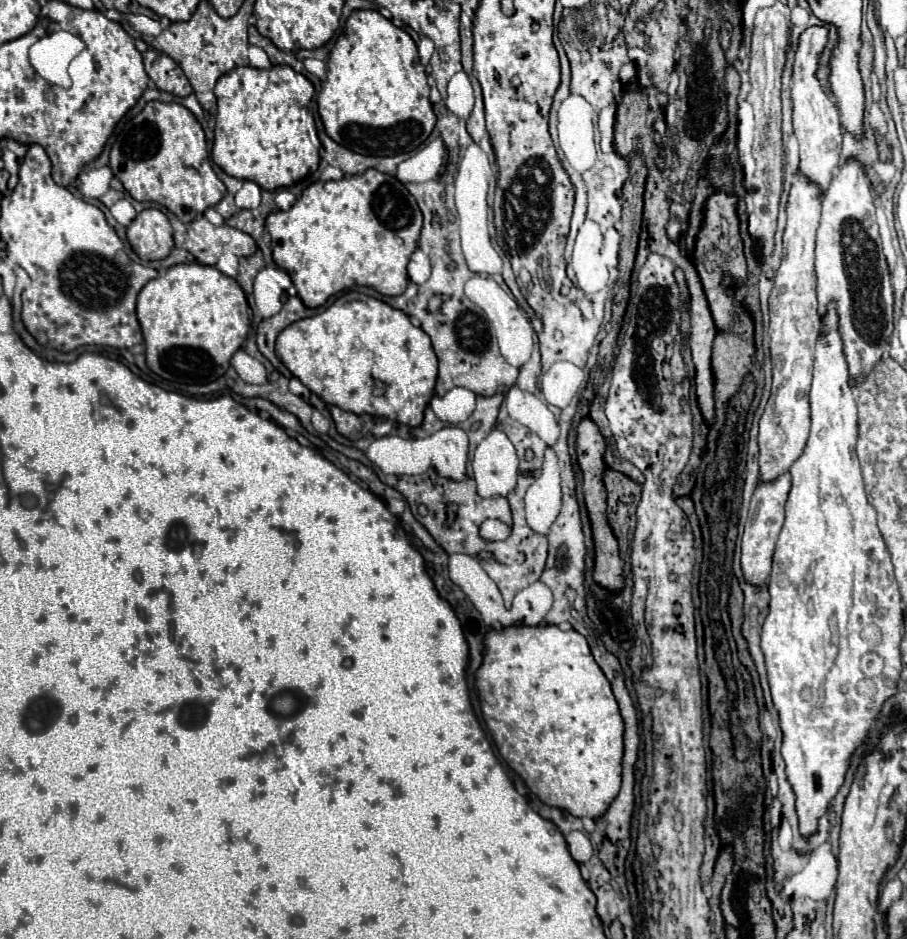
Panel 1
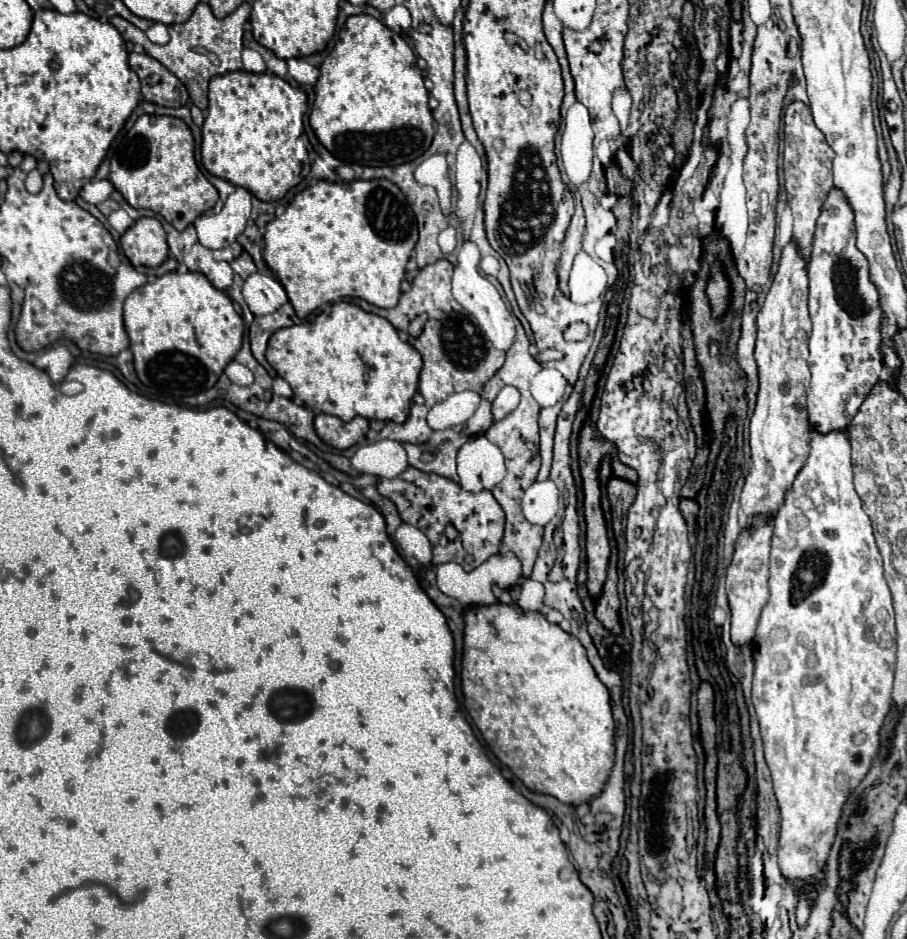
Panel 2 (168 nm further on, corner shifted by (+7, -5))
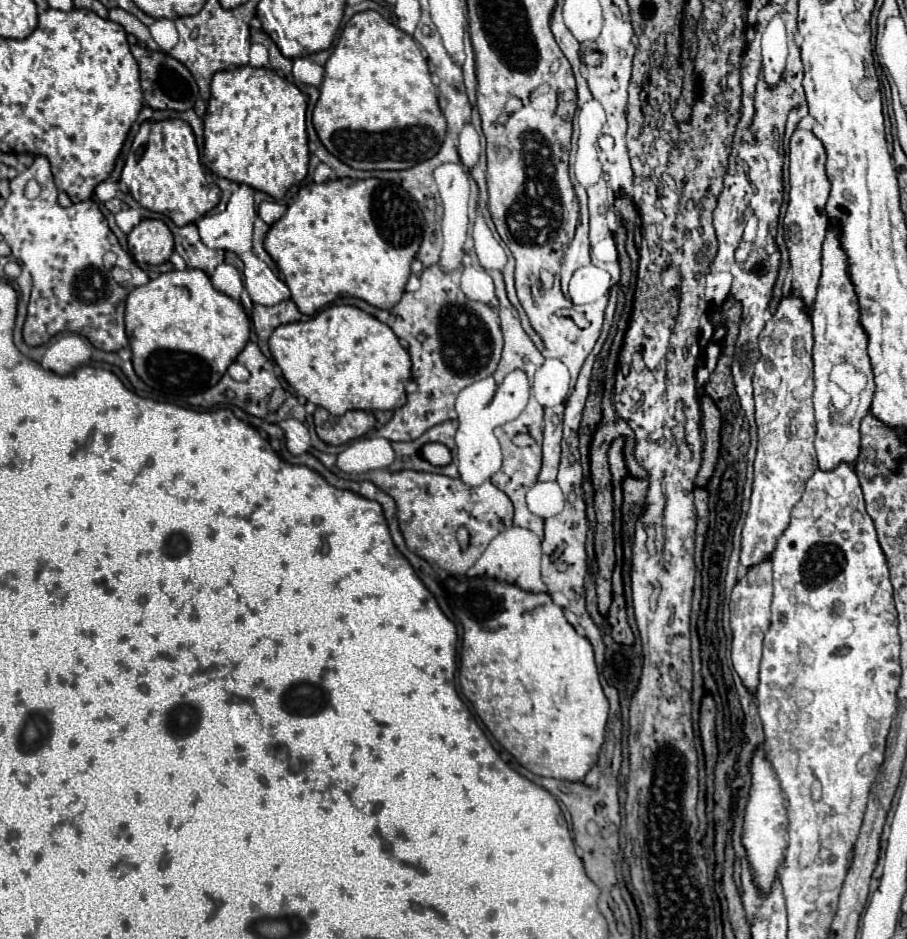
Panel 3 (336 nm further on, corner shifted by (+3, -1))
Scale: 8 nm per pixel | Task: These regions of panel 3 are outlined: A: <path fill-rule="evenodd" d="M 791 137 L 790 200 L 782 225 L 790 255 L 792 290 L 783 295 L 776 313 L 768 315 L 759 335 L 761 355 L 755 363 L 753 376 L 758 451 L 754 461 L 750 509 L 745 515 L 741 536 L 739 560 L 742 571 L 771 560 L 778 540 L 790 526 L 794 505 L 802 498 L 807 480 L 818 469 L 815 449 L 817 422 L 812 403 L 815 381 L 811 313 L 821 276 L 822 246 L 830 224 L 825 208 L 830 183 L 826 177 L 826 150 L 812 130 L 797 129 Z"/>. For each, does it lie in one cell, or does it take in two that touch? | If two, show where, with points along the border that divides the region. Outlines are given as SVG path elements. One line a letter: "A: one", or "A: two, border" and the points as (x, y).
A: two, border (790, 294), (795, 295), (801, 300), (805, 311), (810, 316)

